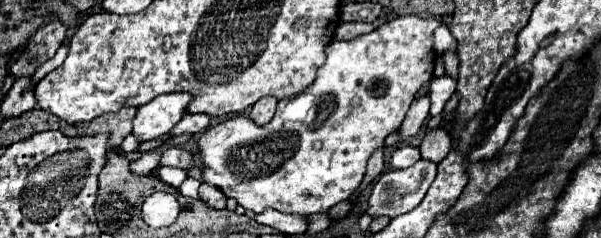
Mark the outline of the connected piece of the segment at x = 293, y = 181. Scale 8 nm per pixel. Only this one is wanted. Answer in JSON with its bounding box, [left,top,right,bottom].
[198,16,440,216]

